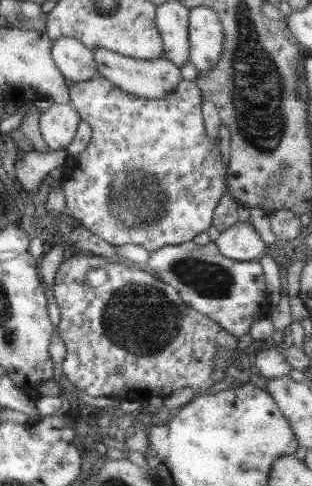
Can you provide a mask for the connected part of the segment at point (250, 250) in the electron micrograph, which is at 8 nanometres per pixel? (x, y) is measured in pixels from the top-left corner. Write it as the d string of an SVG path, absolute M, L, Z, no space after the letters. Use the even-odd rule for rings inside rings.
M239 221L221 231L215 238L215 244L220 254L234 260L257 261L268 252L268 245L262 241L250 221Z

